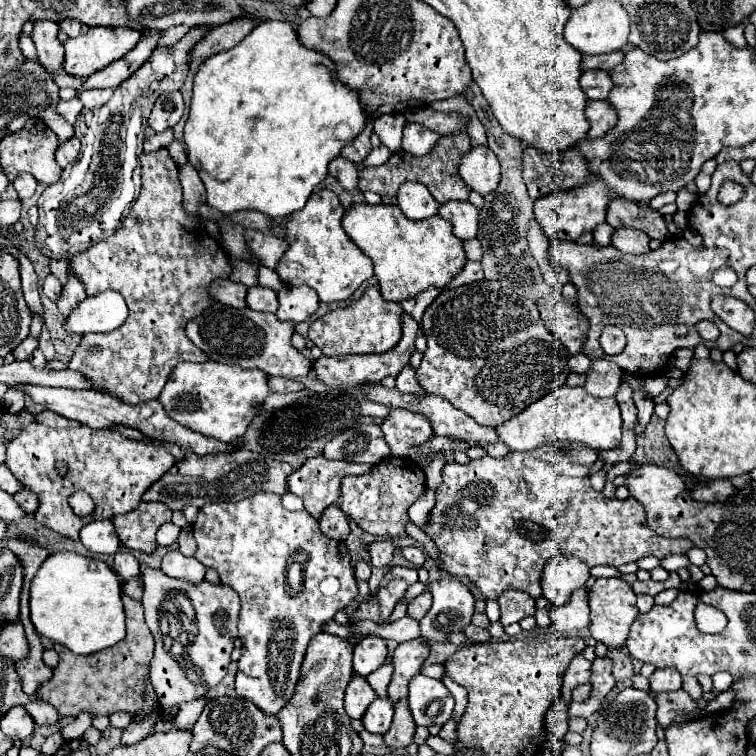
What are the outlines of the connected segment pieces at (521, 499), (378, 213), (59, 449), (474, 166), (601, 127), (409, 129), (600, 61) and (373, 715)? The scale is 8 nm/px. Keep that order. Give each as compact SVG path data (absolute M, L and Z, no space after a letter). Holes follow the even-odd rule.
M580 442L544 444L530 452L508 452L504 458L484 456L468 464L448 462L442 470L442 486L436 494L430 526L424 530L440 548L442 570L456 578L468 578L488 600L498 600L506 590L524 590L534 600L542 596L542 572L556 554L576 556L588 566L608 564L618 568L644 556L666 558L668 554L686 554L694 548L688 538L662 538L648 528L644 506L636 498L604 498L588 484L590 464L596 462L596 450Z
M358 204L344 214L342 226L352 242L372 258L380 294L390 302L416 298L430 286L446 288L466 262L462 240L454 236L452 224L440 216L412 222L396 204Z
M32 422L8 444L4 464L24 488L38 496L40 506L34 512L34 518L54 532L78 540L78 532L84 524L136 510L142 494L172 466L172 462L176 460L166 448L128 440L114 430L92 430L88 426L58 430ZM58 462L68 466L64 476L56 470ZM78 490L88 492L96 504L94 512L88 516L76 516L68 504L68 498Z
M472 146L472 150L462 156L460 176L472 190L484 196L498 188L500 162L488 146Z
M590 100L588 108L586 108L586 118L590 122L588 138L594 140L594 138L600 138L600 136L606 136L608 130L612 130L616 126L618 112L606 100Z
M408 124L404 128L404 138L402 138L402 150L412 154L412 156L424 156L432 150L440 136L432 130L428 130L422 124Z
M612 52L612 54L600 54L600 56L584 56L582 58L582 70L590 70L590 68L602 68L602 70L612 70L614 66L618 66L624 60L624 52Z
M376 698L376 700L368 706L362 722L364 722L364 728L366 728L370 734L384 734L384 732L390 728L390 724L392 724L392 716L394 716L394 706L392 706L392 702L382 700L382 698Z

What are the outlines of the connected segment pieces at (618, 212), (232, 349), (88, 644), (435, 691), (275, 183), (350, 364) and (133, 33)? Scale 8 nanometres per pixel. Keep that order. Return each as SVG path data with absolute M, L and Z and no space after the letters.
M626 198L610 200L608 212L606 212L606 222L614 228L626 228L626 226L640 228L650 238L658 238L662 242L670 238L662 214L650 210L648 206L640 208L636 202L630 202Z
M214 304L186 324L186 334L214 362L238 364L242 368L260 368L268 372L268 376L284 378L300 378L312 370L312 362L290 344L294 322L280 322L270 312L256 312L250 308L236 310L232 306Z
M56 552L36 572L30 584L30 620L40 636L50 638L72 650L74 654L94 654L104 648L118 644L126 636L124 606L122 606L122 584L118 576L108 568L106 562L86 558L74 552Z
M418 674L408 688L408 704L416 726L428 728L432 724L444 724L452 716L454 696L440 680Z
M264 20L260 22L238 46L234 46L228 52L220 52L210 56L206 62L202 62L198 74L194 76L194 88L192 88L192 104L190 104L190 114L188 122L184 126L184 142L188 148L188 160L198 168L200 178L206 186L206 204L214 210L220 212L236 212L236 210L258 210L264 212L272 218L282 218L288 216L296 210L302 210L306 200L310 198L312 190L326 180L328 176L328 164L340 156L342 146L348 146L362 134L362 130L368 124L368 114L360 102L358 90L346 86L344 82L338 80L336 72L332 72L326 64L322 64L322 58L328 60L328 56L320 50L312 50L302 46L296 28L290 22L280 22L280 20Z
M402 314L402 324L404 324L404 334L400 342L382 354L348 354L348 356L322 356L314 362L314 372L318 378L328 384L330 388L354 388L354 386L364 386L364 384L378 384L386 376L398 376L404 366L408 366L408 360L414 352L414 340L418 334L418 324Z
M94 26L94 28L88 28L86 34L80 34L78 38L68 38L64 42L64 48L66 48L64 72L72 74L72 76L78 76L78 78L88 78L94 72L98 72L98 70L106 68L108 64L126 56L136 46L136 42L140 38L142 38L142 32L134 30L134 28L128 28L128 26L116 26L116 28Z

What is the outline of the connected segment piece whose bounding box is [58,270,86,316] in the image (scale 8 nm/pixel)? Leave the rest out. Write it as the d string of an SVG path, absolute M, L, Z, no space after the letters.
M70 270L68 272L68 282L64 284L62 296L58 298L58 308L60 312L66 316L78 302L82 302L86 298L86 286L84 282Z

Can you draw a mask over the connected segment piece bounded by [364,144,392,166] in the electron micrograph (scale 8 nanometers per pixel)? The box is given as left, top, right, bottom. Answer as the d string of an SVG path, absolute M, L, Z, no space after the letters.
M380 144L378 148L372 148L372 152L368 154L368 158L364 160L364 166L372 166L372 164L374 164L374 166L376 166L376 164L384 164L384 162L390 158L390 154L392 154L392 152L390 152L386 146L382 146L382 144Z

